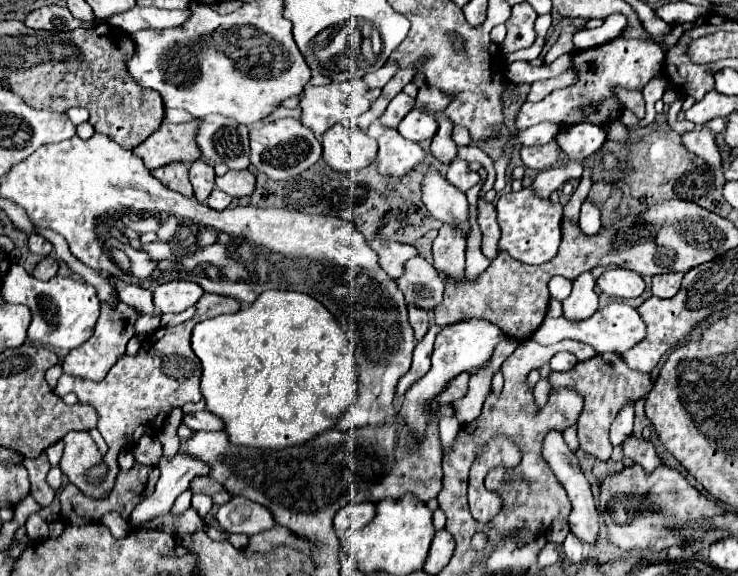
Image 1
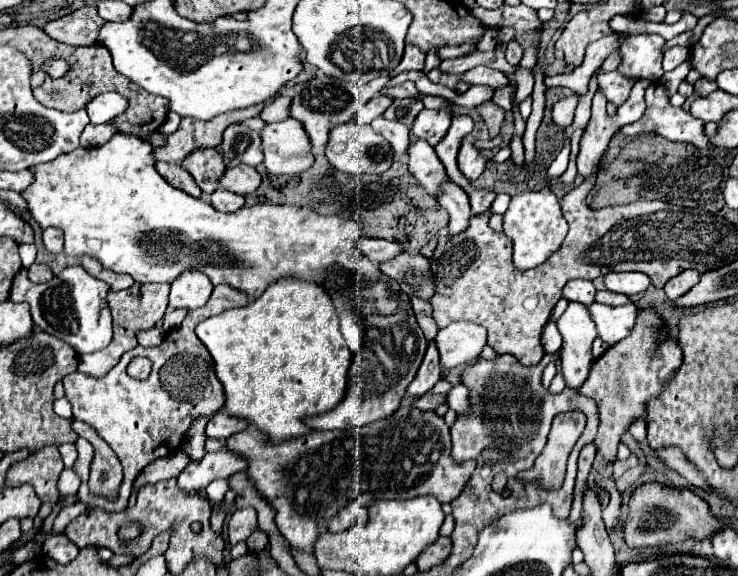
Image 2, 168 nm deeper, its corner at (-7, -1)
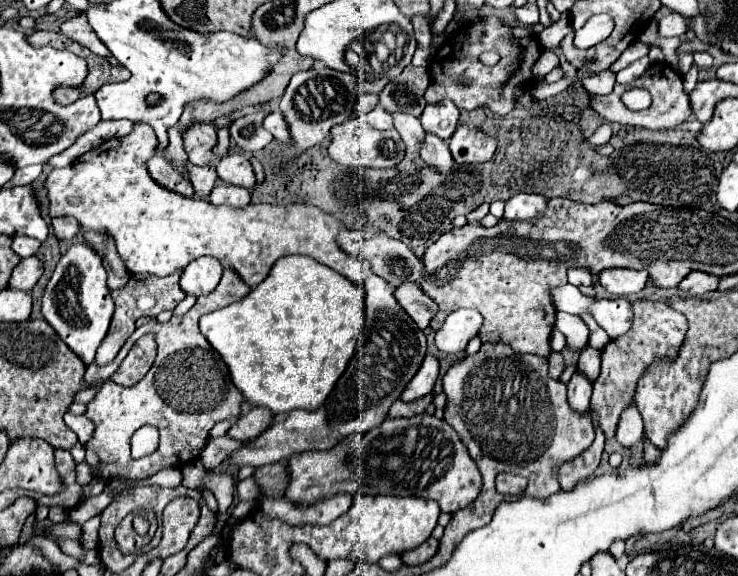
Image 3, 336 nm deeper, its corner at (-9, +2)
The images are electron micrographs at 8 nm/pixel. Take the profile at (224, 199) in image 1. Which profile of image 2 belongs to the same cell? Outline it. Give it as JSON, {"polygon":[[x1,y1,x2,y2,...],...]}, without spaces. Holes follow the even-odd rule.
{"polygon":[[218,188,218,190,214,190,212,196,210,196,210,204,212,204,218,212,230,214,230,212,236,212,236,210,240,210,240,208,244,206,244,196,234,194,234,192,226,192,226,190]]}

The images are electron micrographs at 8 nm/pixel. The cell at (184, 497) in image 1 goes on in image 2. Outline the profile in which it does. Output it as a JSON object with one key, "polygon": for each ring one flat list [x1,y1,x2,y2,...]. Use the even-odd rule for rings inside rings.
{"polygon":[[220,479,211,482,205,488,205,491,211,503,219,504,223,500,224,495,228,489,229,489,228,480]]}

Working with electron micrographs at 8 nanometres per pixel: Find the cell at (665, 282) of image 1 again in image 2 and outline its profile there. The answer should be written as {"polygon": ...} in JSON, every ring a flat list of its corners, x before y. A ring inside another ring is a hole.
{"polygon":[[684,270,666,282,664,292,670,300,676,300,676,298,684,296,692,286,696,286,698,280,700,280,700,274,696,270]]}

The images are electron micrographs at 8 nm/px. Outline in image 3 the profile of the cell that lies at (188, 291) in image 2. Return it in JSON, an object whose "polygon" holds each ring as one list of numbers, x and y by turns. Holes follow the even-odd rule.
{"polygon":[[198,257,188,263,188,267,182,271,180,277,180,287,186,295,208,295,212,293,222,277,224,267,210,257]]}

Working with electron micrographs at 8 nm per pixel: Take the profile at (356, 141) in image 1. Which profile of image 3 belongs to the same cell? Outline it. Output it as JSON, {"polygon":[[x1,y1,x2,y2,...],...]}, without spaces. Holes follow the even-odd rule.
{"polygon":[[352,117,346,119,344,123,332,127,330,131,330,145,328,145,328,155,344,167,350,169,360,169,360,167,372,167,372,169,386,169,394,167,404,159,404,143,398,135,398,131,378,131,366,123,364,117]]}

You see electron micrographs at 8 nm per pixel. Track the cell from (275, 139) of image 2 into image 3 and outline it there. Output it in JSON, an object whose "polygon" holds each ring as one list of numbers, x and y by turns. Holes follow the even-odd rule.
{"polygon":[[274,111,274,113,266,115,266,119,264,119,264,129,270,131,270,133,274,135,274,139,276,139,278,143,282,143,282,145,288,145,290,139,292,139,292,137,290,137,290,127,288,127,282,111]]}

